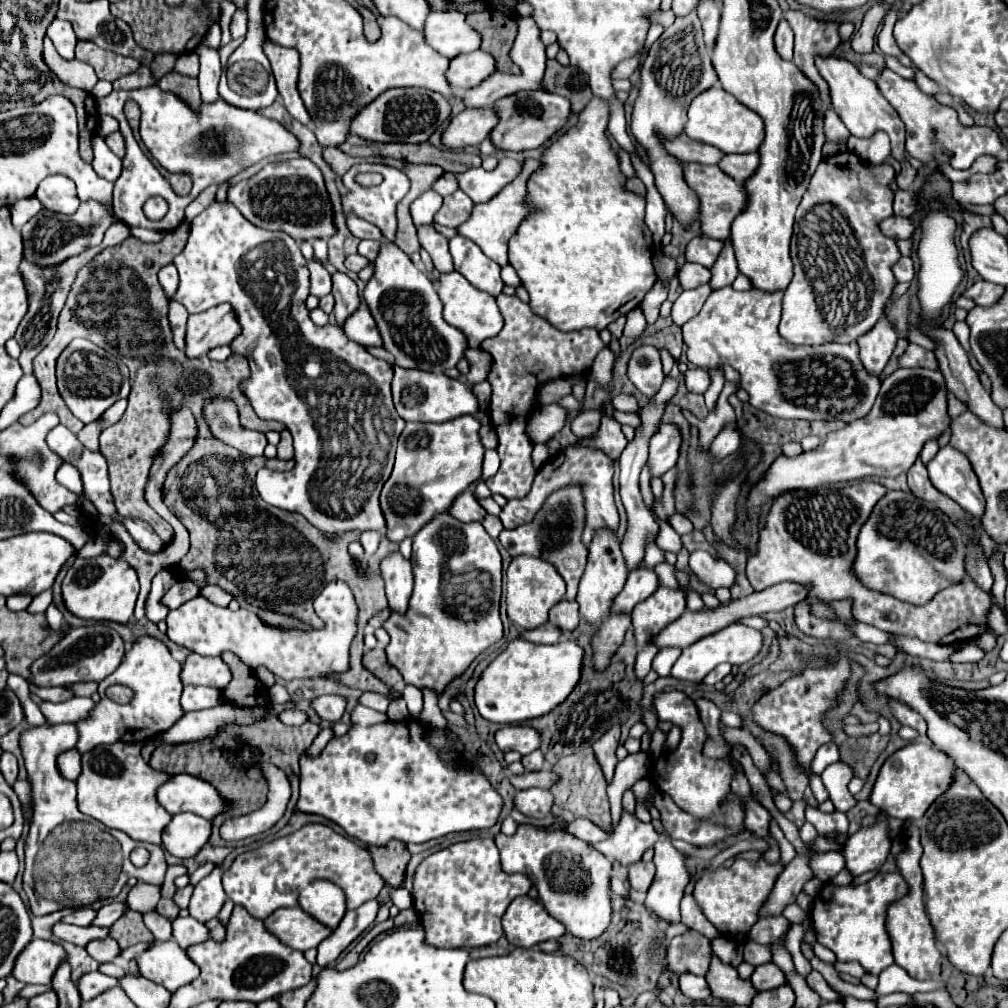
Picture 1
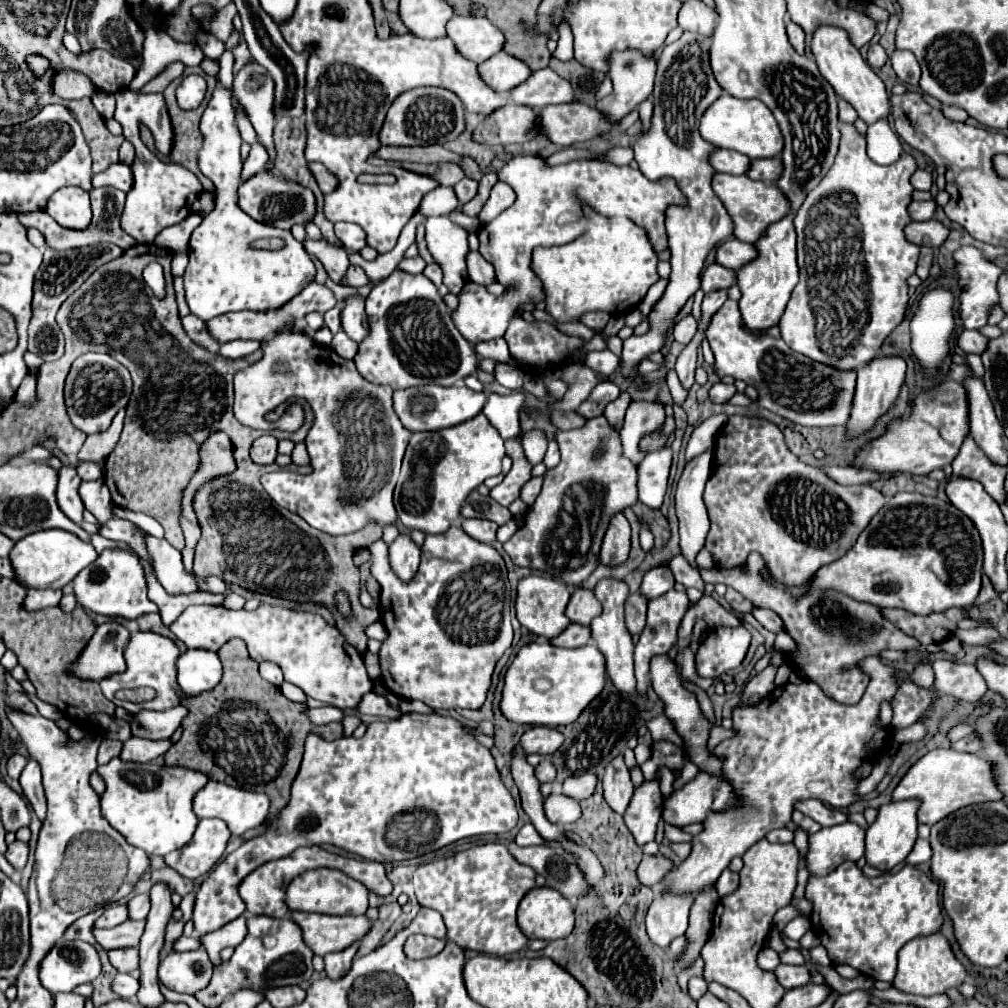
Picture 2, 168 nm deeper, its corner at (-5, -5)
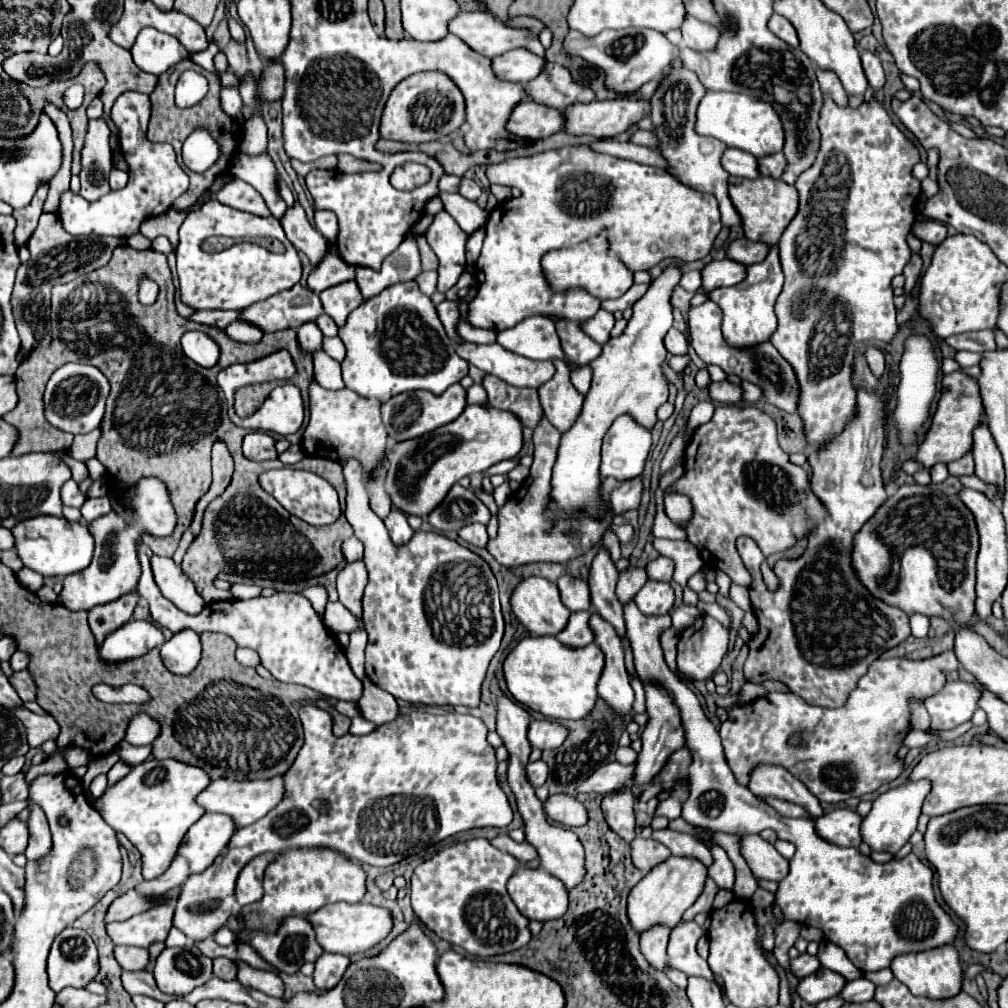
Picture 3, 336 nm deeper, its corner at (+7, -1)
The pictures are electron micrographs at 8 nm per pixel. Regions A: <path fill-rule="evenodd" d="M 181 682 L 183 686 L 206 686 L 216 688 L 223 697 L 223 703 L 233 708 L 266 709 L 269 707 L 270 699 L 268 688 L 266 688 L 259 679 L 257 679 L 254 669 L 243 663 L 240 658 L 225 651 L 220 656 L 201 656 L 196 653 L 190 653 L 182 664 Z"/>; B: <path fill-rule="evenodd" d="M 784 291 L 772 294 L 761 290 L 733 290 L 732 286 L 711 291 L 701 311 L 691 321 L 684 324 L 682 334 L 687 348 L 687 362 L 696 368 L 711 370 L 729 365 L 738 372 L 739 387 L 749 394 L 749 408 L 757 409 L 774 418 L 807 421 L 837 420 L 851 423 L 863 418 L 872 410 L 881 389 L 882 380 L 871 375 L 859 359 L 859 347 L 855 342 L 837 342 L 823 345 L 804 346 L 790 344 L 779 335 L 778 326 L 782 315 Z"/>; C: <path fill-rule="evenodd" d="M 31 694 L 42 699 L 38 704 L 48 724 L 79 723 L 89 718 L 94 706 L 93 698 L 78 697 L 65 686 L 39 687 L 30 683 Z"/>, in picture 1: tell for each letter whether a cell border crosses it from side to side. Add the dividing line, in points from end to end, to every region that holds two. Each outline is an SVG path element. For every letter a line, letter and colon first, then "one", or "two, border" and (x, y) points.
A: two, border (220, 656), (230, 670), (231, 676), (228, 684), (219, 690)
B: one
C: two, border (75, 696), (58, 703), (48, 700), (42, 701)

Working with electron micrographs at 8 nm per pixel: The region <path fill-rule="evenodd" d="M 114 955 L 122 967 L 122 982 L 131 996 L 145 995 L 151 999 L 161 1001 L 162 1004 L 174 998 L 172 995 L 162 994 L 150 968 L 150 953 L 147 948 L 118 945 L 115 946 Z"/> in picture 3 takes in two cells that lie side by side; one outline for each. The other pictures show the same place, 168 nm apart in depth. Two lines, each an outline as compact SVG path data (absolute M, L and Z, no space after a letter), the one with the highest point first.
M118 945L114 955L123 971L143 971L150 969L150 953L147 948Z
M151 968L136 972L123 971L121 978L123 987L126 988L126 991L129 991L131 996L136 994L145 995L151 999L161 1001L162 1004L168 1004L168 1002L174 998L172 995L161 993Z

